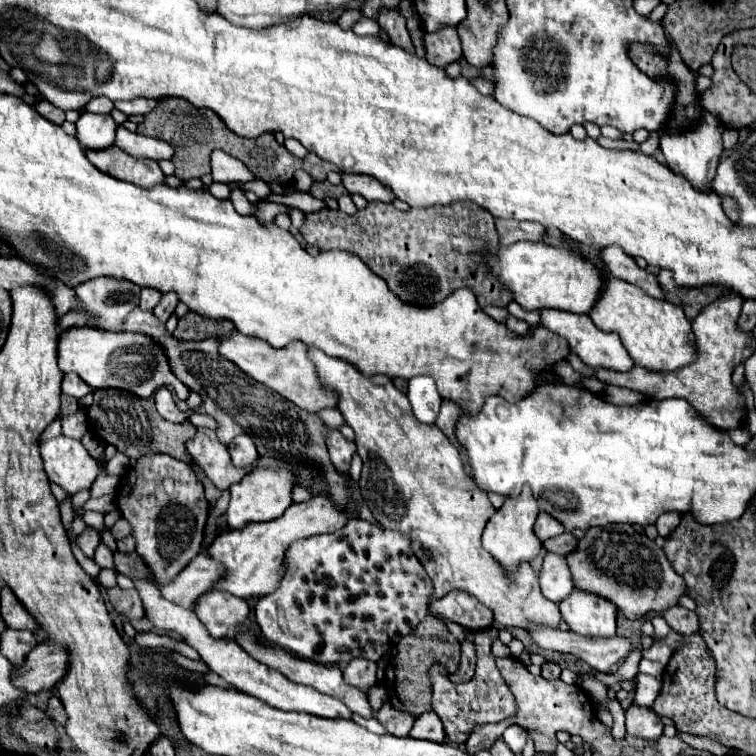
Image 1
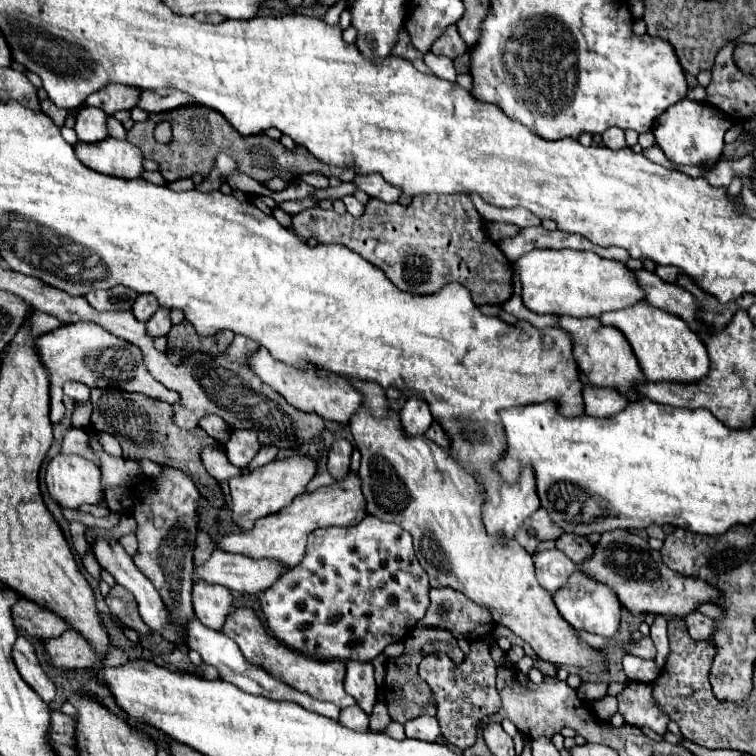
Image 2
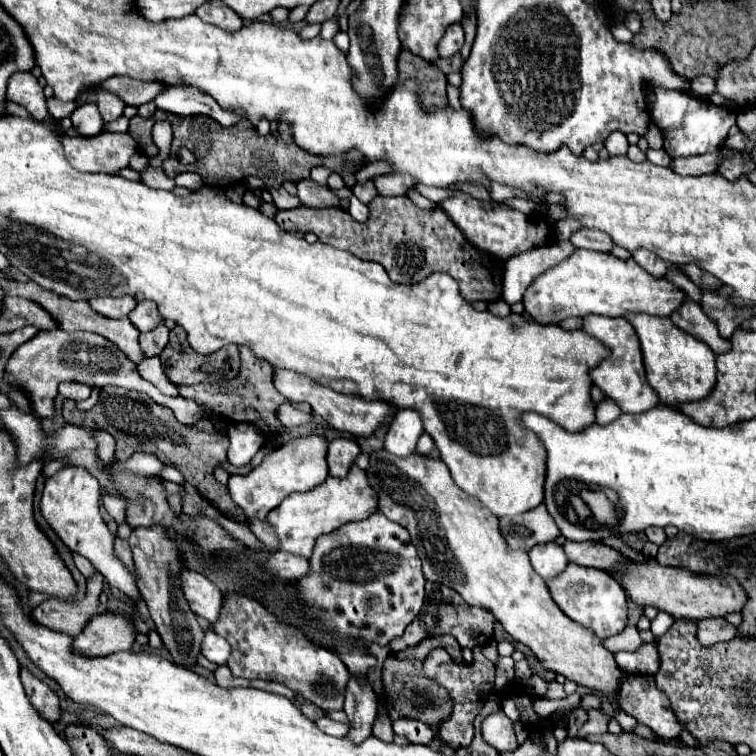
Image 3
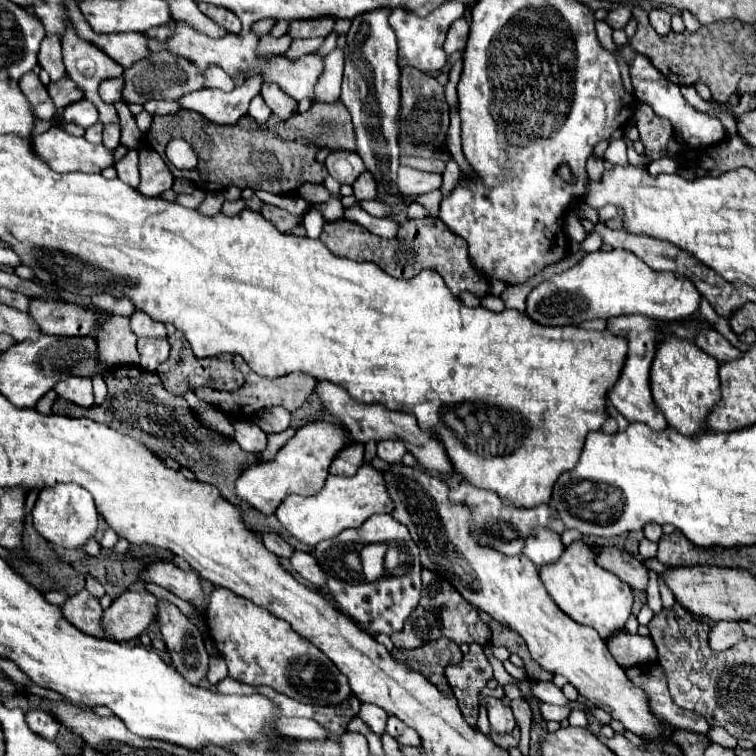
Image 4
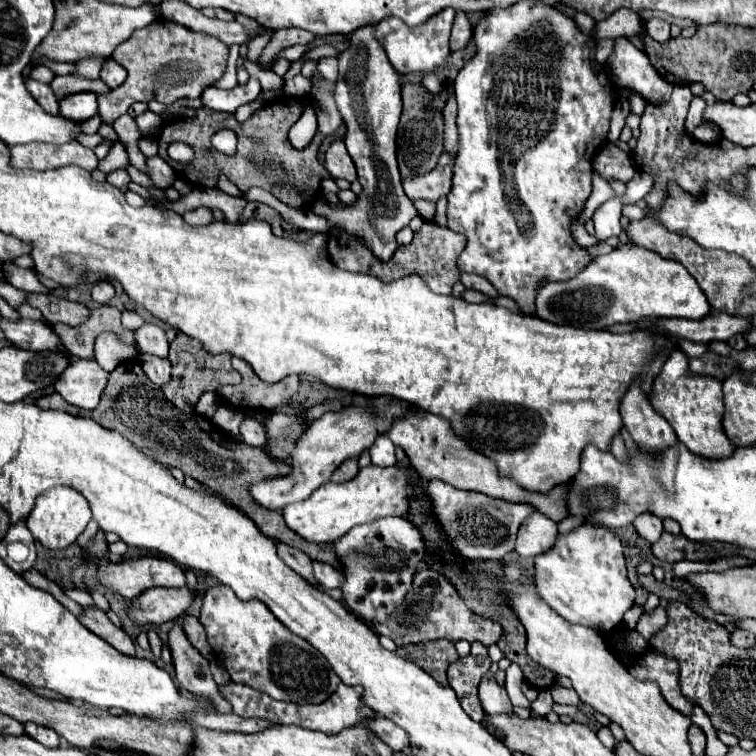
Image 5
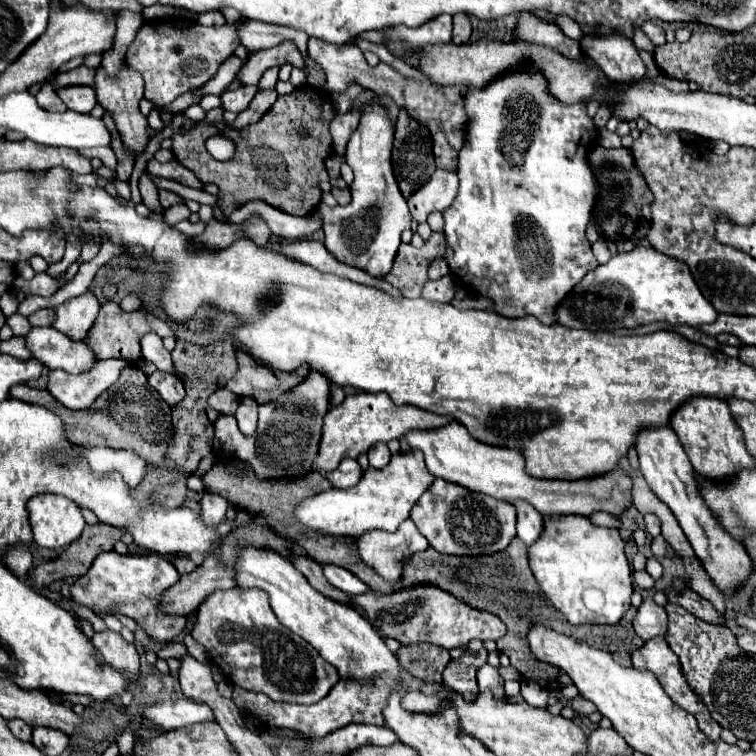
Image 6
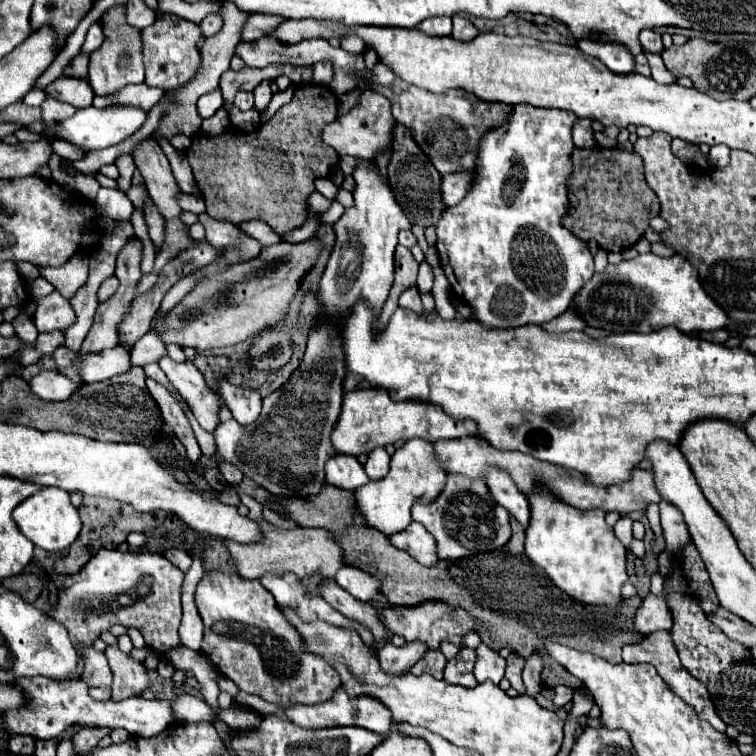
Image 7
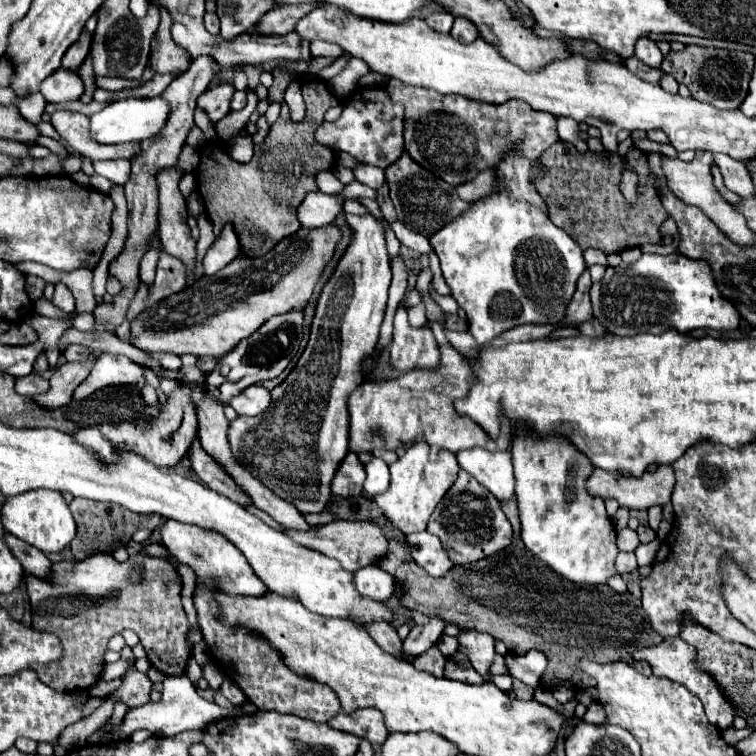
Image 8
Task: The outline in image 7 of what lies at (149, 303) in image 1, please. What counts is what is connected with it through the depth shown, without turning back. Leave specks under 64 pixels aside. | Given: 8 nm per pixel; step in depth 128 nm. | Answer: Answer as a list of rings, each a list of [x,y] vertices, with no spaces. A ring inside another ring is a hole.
[[[168,356],[160,358],[158,364],[164,370],[164,374],[168,376],[170,384],[188,402],[188,406],[192,408],[200,426],[208,432],[214,432],[214,428],[218,426],[218,394],[214,394],[206,386],[198,368],[192,366],[190,362],[184,362],[184,364],[172,362],[172,358],[168,358]]]

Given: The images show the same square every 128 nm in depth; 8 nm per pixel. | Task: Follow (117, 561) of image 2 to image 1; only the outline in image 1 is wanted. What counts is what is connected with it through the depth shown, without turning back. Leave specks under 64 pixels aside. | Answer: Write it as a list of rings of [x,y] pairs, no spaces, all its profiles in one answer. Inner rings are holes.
[[[134,580],[134,586],[140,592],[146,616],[154,622],[154,626],[158,630],[172,630],[172,632],[180,634],[182,640],[186,644],[190,644],[200,654],[202,662],[206,662],[212,672],[222,676],[228,684],[232,684],[240,692],[246,692],[254,698],[260,698],[262,702],[266,702],[266,704],[270,704],[278,710],[286,710],[286,712],[306,712],[306,714],[312,714],[312,716],[318,716],[318,718],[346,718],[346,720],[352,718],[352,712],[340,700],[326,696],[326,694],[320,694],[318,690],[312,690],[310,686],[294,684],[292,680],[288,680],[278,670],[272,670],[272,668],[260,664],[258,660],[254,660],[252,656],[248,656],[246,650],[242,646],[238,646],[234,640],[212,638],[192,610],[180,608],[176,604],[162,600],[156,584],[150,584],[148,580]]]

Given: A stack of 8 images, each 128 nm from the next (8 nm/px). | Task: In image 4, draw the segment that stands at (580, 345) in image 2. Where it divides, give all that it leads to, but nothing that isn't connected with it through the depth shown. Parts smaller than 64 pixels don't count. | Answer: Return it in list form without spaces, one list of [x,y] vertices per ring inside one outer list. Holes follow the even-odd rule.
[[[620,316],[620,318],[610,318],[606,324],[606,330],[616,334],[616,336],[624,336],[628,340],[628,356],[626,362],[622,366],[622,372],[618,376],[618,382],[614,382],[614,386],[608,392],[608,398],[612,402],[612,406],[626,416],[628,422],[644,422],[648,424],[652,430],[662,430],[666,428],[666,418],[664,414],[660,414],[660,410],[656,408],[652,394],[650,394],[650,364],[656,352],[656,320],[648,318],[648,316]]]

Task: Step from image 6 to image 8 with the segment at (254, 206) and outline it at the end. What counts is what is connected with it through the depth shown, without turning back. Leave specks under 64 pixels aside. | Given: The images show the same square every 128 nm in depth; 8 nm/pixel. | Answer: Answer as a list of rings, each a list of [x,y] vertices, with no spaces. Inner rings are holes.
[[[358,180],[350,182],[344,186],[344,190],[340,192],[340,196],[346,200],[346,198],[376,198],[376,190],[372,190],[370,186],[366,184],[360,184]]]

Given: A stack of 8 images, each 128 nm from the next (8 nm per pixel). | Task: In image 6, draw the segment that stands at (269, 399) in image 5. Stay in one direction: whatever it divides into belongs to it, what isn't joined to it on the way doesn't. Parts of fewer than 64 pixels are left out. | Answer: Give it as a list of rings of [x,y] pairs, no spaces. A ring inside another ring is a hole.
[[[238,350],[236,358],[238,358],[238,372],[232,378],[232,382],[226,384],[226,388],[234,392],[238,398],[246,396],[254,398],[256,392],[274,392],[280,386],[274,372],[268,370],[266,366],[260,366],[254,358],[244,354],[244,350]]]

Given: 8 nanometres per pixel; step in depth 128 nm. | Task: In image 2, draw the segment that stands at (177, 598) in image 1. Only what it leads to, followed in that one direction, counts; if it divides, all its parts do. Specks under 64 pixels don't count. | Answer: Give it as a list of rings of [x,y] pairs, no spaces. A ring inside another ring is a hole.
[[[216,548],[204,564],[194,568],[194,580],[202,580],[206,584],[220,584],[236,592],[256,594],[272,586],[284,572],[286,568],[280,566],[280,562],[254,560]]]

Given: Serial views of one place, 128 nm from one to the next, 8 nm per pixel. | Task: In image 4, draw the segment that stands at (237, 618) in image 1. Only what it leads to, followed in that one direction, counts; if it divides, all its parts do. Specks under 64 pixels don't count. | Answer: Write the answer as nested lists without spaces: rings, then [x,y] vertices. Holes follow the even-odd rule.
[[[156,560],[156,562],[148,564],[148,568],[142,572],[140,580],[160,584],[162,588],[170,590],[178,598],[188,598],[188,602],[192,602],[198,610],[202,610],[202,612],[208,610],[202,580],[194,570],[184,572],[176,566],[172,566],[172,562]]]

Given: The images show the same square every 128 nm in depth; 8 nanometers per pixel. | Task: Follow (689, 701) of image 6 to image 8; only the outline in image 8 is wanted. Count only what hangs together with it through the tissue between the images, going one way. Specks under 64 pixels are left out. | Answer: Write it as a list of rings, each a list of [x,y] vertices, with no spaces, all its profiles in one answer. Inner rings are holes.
[[[664,638],[660,644],[654,644],[654,646],[648,646],[648,648],[638,648],[632,652],[632,658],[634,660],[646,660],[654,674],[656,676],[662,676],[662,678],[668,678],[668,680],[674,680],[678,684],[682,684],[688,692],[692,692],[694,696],[700,698],[700,702],[704,704],[704,710],[706,710],[706,716],[710,720],[710,724],[714,724],[716,728],[720,730],[726,730],[732,726],[732,720],[734,720],[734,708],[728,704],[728,700],[722,696],[720,688],[716,686],[716,682],[712,680],[710,674],[702,672],[698,666],[696,666],[696,650],[682,642],[680,638]]]

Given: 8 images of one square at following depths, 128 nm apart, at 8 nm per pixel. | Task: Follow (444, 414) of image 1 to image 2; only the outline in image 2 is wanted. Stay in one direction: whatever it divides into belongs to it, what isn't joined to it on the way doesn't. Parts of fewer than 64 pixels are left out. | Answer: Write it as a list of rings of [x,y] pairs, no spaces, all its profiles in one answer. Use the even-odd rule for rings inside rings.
[[[434,422],[426,434],[428,434],[427,437],[430,438],[430,440],[438,442],[439,446],[442,446],[442,448],[448,448],[448,450],[450,450],[452,440],[450,440],[448,432],[446,432],[446,430],[444,430],[444,428],[442,428],[438,422]]]

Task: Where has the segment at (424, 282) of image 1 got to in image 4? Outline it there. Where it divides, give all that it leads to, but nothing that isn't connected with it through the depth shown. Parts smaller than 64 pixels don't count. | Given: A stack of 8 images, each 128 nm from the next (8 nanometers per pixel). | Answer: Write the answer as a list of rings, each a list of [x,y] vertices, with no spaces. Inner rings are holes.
[[[264,204],[262,206],[262,216],[268,218],[280,232],[290,232],[292,228],[300,226],[302,224],[302,216],[294,216],[282,208],[276,208],[276,206],[268,206]],[[420,218],[420,220],[406,220],[398,224],[398,236],[396,238],[380,238],[368,230],[364,230],[360,224],[348,222],[348,220],[334,220],[326,222],[320,234],[322,244],[334,252],[336,256],[352,258],[356,262],[374,262],[380,266],[386,274],[396,278],[412,278],[420,274],[422,270],[430,268],[436,270],[450,286],[454,296],[460,296],[462,292],[472,292],[478,298],[484,298],[490,290],[490,280],[484,276],[484,272],[476,270],[468,258],[468,244],[464,238],[448,230],[440,218]]]

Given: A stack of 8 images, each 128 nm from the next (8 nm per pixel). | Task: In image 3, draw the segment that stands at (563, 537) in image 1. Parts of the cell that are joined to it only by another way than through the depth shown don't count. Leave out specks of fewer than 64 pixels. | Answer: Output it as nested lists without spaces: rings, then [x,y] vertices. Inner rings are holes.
[[[566,540],[564,542],[564,552],[568,556],[570,562],[576,564],[584,564],[584,566],[594,566],[594,568],[614,568],[616,564],[620,564],[618,560],[622,560],[614,548],[598,542],[598,540],[588,540],[588,542],[572,542]]]

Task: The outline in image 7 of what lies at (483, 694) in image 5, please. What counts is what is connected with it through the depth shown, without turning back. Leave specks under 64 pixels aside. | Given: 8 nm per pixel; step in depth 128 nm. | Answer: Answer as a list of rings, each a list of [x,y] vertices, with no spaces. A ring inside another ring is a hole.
[[[480,644],[476,648],[478,652],[478,662],[476,662],[476,668],[474,668],[474,676],[476,680],[482,684],[486,680],[492,680],[494,684],[500,684],[500,680],[504,678],[504,668],[506,668],[506,660],[490,650],[486,644]]]

